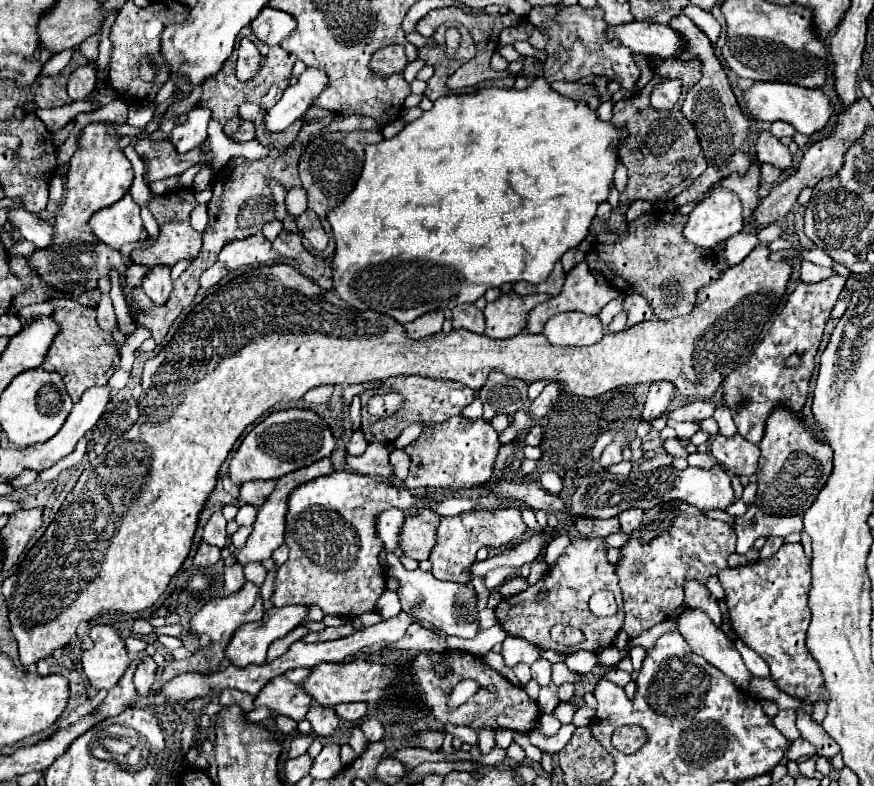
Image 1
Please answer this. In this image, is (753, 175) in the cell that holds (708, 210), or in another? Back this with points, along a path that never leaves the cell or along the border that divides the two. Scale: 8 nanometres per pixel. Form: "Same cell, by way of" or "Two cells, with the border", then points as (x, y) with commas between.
Two cells, with the border (714, 188), (726, 187), (728, 190), (734, 191), (739, 196), (739, 199), (742, 203), (742, 216), (744, 219), (745, 227)

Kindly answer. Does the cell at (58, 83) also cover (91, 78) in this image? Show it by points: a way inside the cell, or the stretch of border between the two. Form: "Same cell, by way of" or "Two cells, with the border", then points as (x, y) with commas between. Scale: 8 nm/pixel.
Two cells, with the border (72, 101), (67, 93), (69, 77), (73, 71), (90, 62)

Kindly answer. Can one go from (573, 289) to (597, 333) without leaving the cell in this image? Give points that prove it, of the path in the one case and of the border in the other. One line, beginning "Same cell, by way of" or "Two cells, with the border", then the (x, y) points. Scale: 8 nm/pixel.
Two cells, with the border (542, 334), (547, 321), (561, 313), (580, 311), (587, 315), (599, 316)

